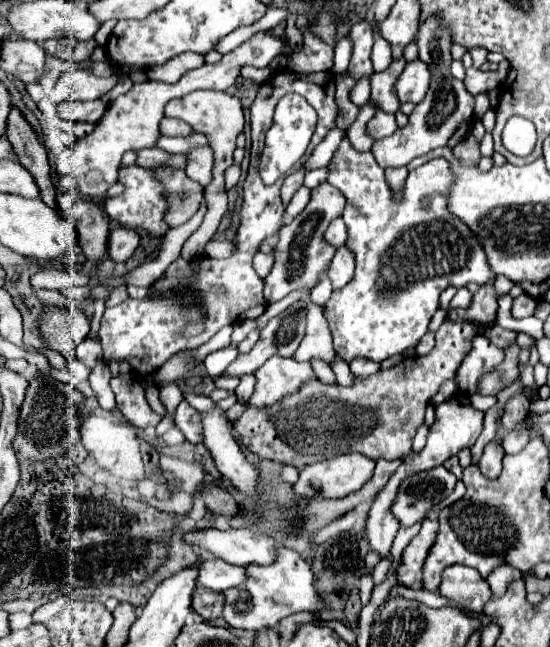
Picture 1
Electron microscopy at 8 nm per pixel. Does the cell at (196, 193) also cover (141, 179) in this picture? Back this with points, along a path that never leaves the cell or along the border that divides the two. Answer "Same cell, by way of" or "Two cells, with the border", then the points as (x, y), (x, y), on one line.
Two cells, with the border (151, 169), (154, 180), (159, 181), (163, 186), (163, 197), (165, 197), (166, 203), (166, 211), (163, 213), (163, 221), (165, 221), (169, 228)

